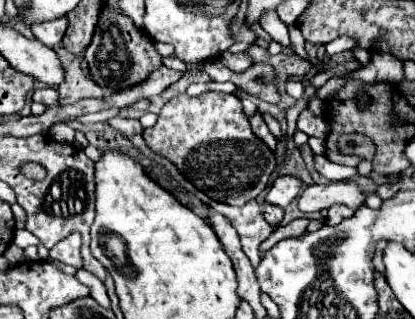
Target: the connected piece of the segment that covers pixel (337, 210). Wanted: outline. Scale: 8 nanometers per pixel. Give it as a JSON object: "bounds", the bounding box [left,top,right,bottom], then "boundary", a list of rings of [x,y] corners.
{"bounds":[325,205,353,225],"boundary":[[[333,205],[333,207],[329,209],[327,217],[325,217],[325,223],[337,225],[337,223],[341,223],[345,217],[351,217],[351,213],[353,213],[353,209],[347,207],[347,205]]]}

